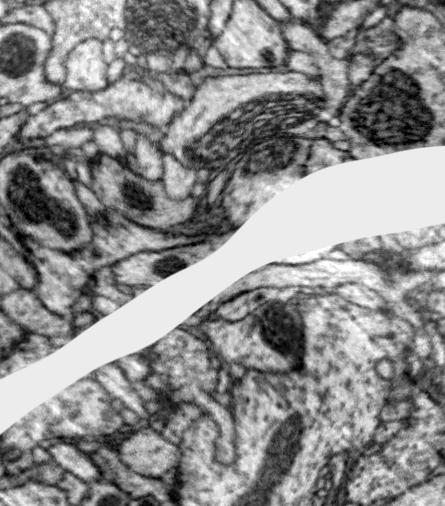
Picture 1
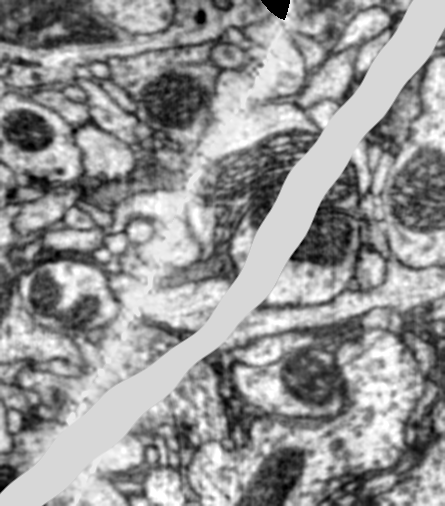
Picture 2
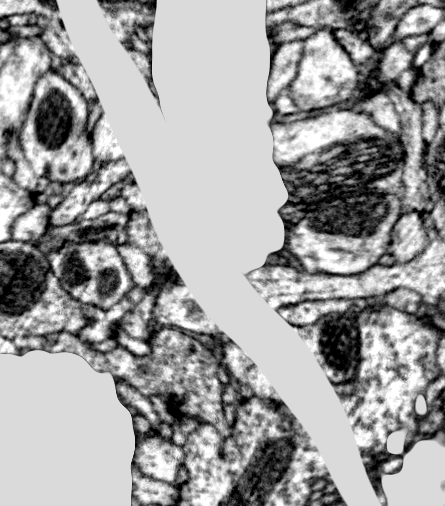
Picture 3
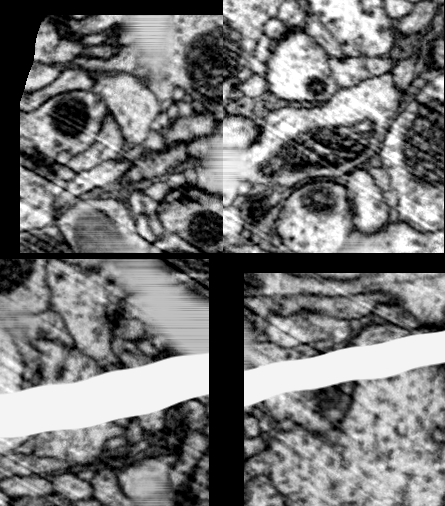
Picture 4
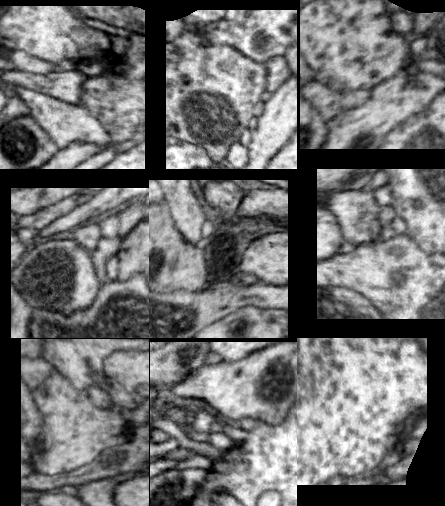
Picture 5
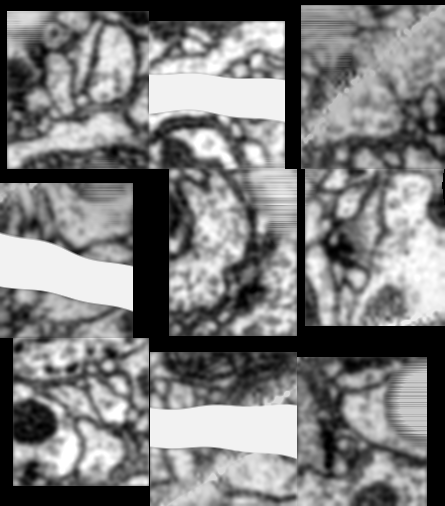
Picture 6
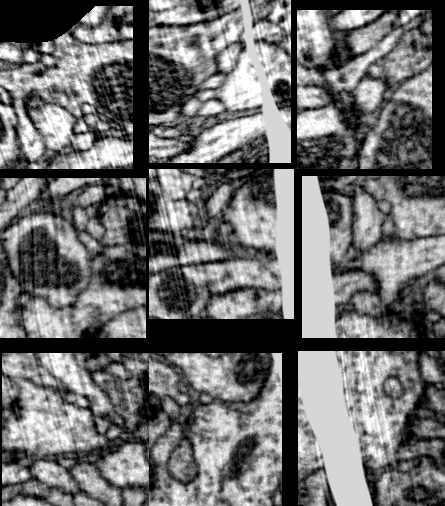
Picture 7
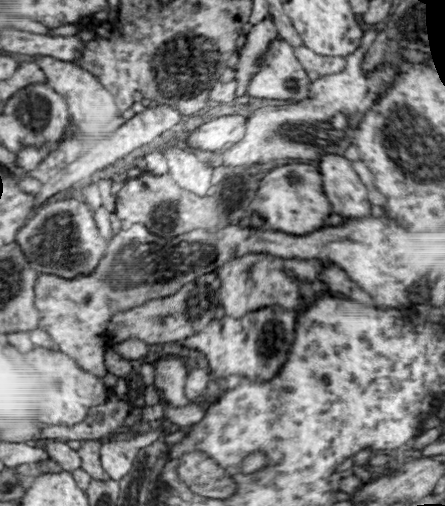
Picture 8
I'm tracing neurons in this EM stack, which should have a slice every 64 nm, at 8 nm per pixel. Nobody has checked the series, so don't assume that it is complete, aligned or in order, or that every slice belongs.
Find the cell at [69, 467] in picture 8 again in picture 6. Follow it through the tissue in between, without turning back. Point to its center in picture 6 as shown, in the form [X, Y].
[368, 167]

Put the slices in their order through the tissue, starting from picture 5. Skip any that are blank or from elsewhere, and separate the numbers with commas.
5, 8, 4, 7, 1, 3, 2, 6

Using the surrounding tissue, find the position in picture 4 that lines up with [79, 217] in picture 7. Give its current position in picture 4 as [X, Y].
[141, 214]

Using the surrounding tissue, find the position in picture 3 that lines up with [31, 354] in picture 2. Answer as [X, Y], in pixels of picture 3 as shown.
[65, 325]

